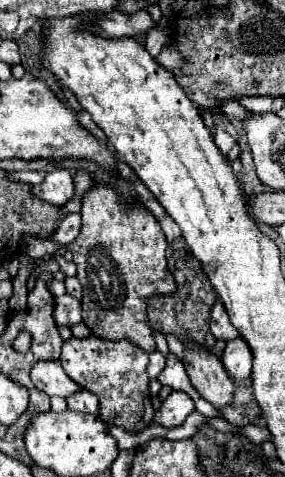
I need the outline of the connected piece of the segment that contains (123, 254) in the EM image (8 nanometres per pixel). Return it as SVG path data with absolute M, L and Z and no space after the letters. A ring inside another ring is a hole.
M95 186L83 196L81 208L81 234L67 248L73 252L73 262L77 264L79 282L83 286L83 322L91 332L105 340L129 340L145 352L155 350L153 328L147 320L147 298L165 296L175 292L177 284L167 268L167 238L155 220L155 216L143 206L127 206L121 196L109 186Z

